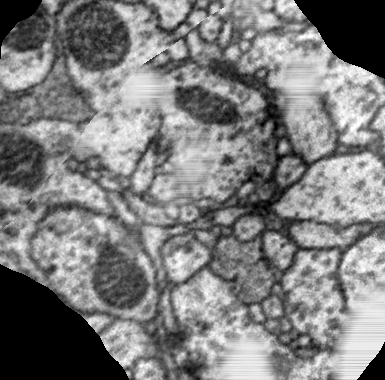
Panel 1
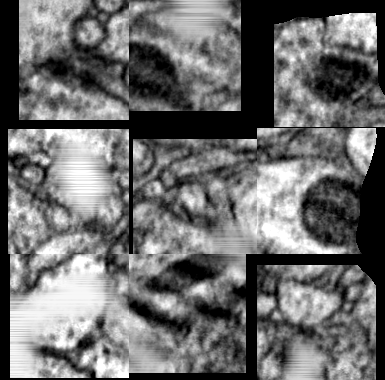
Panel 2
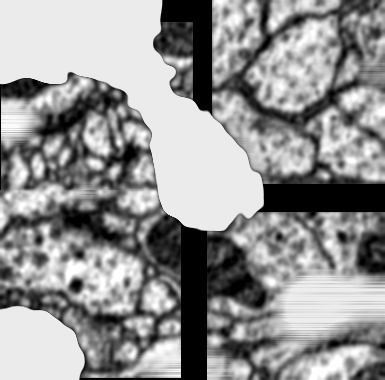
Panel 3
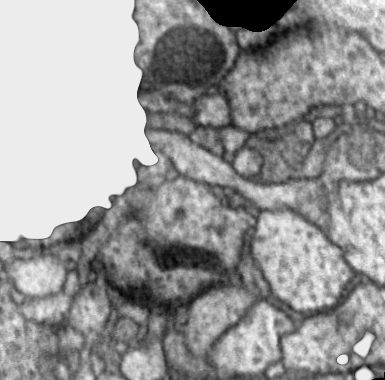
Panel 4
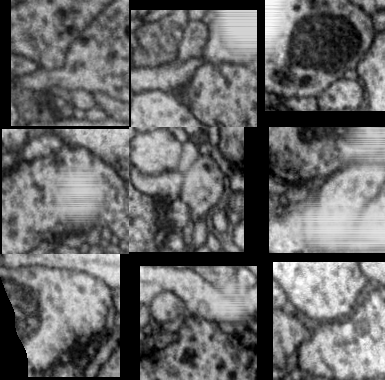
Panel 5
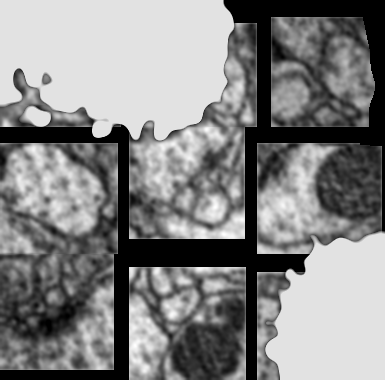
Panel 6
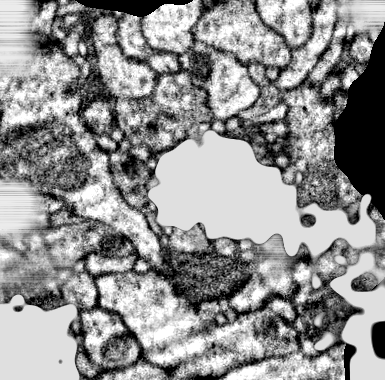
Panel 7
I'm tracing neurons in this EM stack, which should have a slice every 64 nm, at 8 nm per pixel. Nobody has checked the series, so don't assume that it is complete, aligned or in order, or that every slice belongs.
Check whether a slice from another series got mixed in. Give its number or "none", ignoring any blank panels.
7

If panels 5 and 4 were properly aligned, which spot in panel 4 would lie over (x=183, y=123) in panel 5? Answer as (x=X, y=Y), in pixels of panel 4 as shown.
(x=310, y=240)

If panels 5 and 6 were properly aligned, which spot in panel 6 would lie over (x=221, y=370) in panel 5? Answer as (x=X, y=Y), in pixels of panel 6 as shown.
(x=141, y=161)

